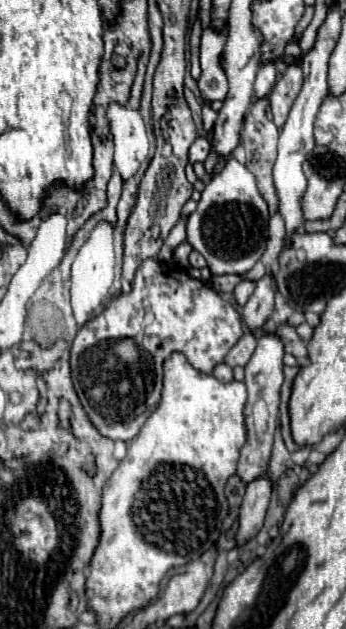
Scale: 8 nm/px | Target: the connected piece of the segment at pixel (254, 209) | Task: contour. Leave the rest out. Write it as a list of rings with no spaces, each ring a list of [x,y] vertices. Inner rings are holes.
[[[227,159],[225,167],[205,185],[197,209],[187,217],[189,245],[205,257],[213,275],[241,275],[261,259],[267,235],[269,209],[257,189],[257,179],[237,159]]]

